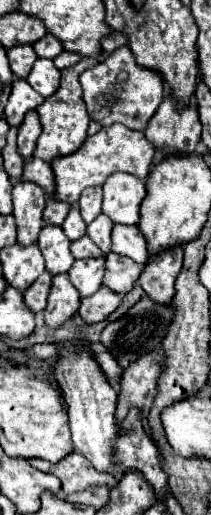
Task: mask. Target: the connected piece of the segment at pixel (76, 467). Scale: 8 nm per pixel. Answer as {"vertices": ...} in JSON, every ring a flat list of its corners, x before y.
{"vertices":[[72,451,68,457,60,459,56,465,52,465,50,461,44,459,28,459,28,463,44,473,52,473,62,481,62,493,70,495,82,489,88,489,92,485,106,485,106,487,114,487,118,481,108,475,108,473,98,473,96,469,92,469,92,465,88,465,88,459,84,459,80,453]]}

